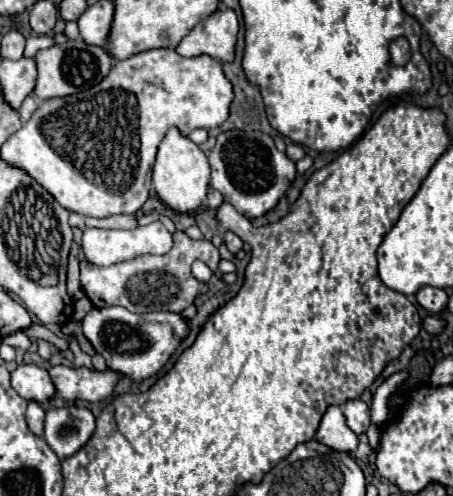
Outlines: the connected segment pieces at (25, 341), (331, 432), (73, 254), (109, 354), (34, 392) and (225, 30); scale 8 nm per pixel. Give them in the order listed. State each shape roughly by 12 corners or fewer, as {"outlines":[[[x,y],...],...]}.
{"outlines":[[[24,331],[2,339],[15,348],[28,349],[32,339]],[[342,409],[324,413],[316,441],[350,453],[358,435],[346,427]],[[72,243],[68,263],[68,293],[84,297],[80,285],[78,243]],[[92,309],[84,335],[112,371],[154,377],[190,333],[170,311]],[[18,365],[12,387],[28,401],[54,397],[48,371]],[[218,9],[182,39],[182,57],[234,61],[238,17]]]}

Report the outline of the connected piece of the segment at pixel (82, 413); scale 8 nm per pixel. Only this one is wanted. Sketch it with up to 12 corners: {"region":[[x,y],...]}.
{"region":[[86,407],[46,411],[44,439],[60,459],[92,437]]}

